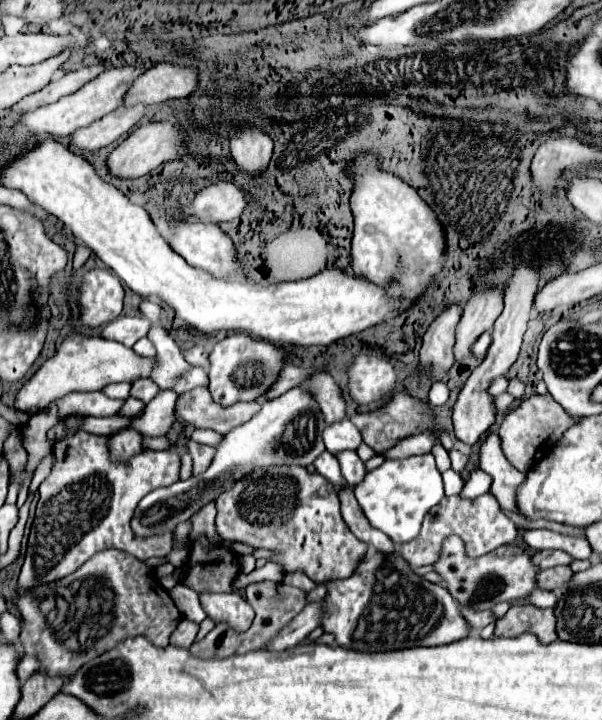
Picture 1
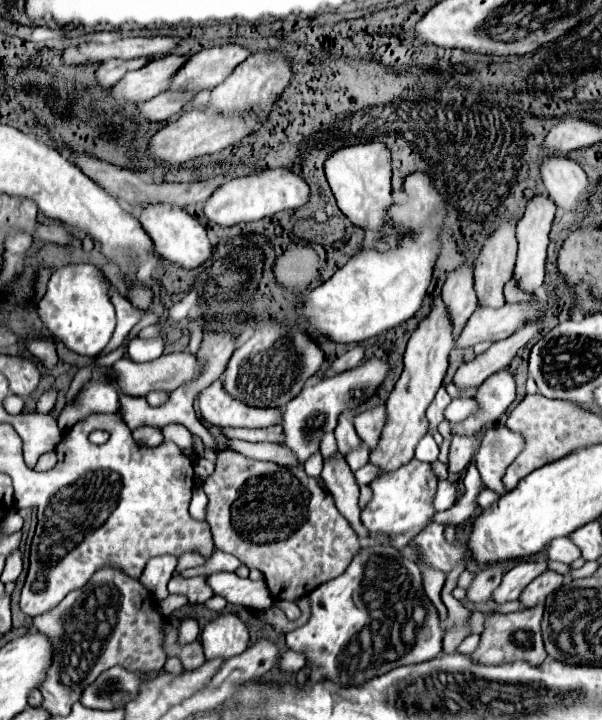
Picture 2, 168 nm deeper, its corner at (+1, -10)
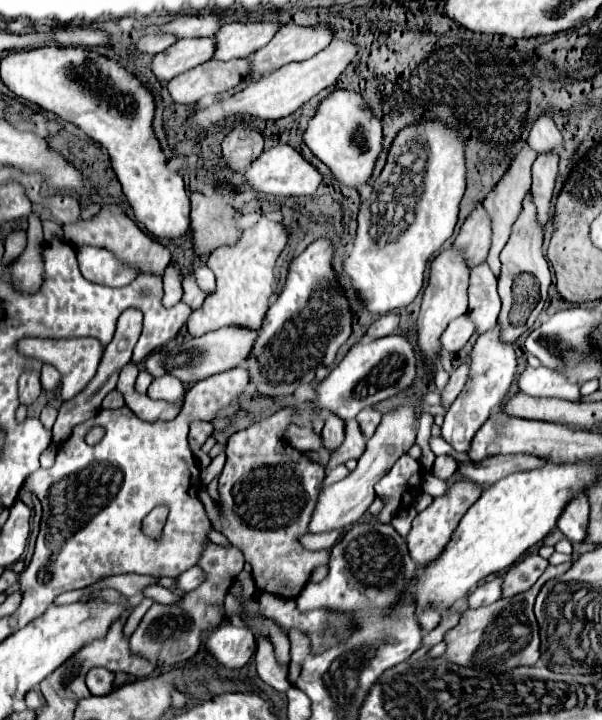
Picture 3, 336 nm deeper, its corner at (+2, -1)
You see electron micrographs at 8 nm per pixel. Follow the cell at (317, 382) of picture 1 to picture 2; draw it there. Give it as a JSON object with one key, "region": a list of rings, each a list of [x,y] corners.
{"region":[[[340,416],[340,422],[338,422],[334,434],[336,434],[336,440],[338,440],[338,450],[340,450],[344,456],[346,456],[350,450],[354,450],[354,448],[358,448],[358,446],[362,444],[360,436],[358,436],[356,430],[354,430],[352,420],[348,420],[346,416]]]}

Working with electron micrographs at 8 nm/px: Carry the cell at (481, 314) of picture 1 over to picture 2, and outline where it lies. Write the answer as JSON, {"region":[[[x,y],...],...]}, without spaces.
{"region":[[[516,220],[502,222],[486,240],[484,246],[474,262],[474,282],[476,282],[476,294],[480,306],[488,308],[500,308],[504,306],[504,294],[502,288],[504,284],[512,278],[514,272],[514,262],[516,262],[516,252],[518,252],[518,240],[516,240]]]}

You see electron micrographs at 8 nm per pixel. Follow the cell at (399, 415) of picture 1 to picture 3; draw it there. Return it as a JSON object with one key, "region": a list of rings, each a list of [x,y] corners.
{"region":[[[369,407],[369,409],[363,409],[363,411],[357,415],[357,423],[359,423],[359,427],[361,427],[361,431],[363,431],[363,435],[365,435],[367,439],[375,433],[379,421],[381,421],[381,413],[379,413],[377,409],[371,409],[371,407]]]}

